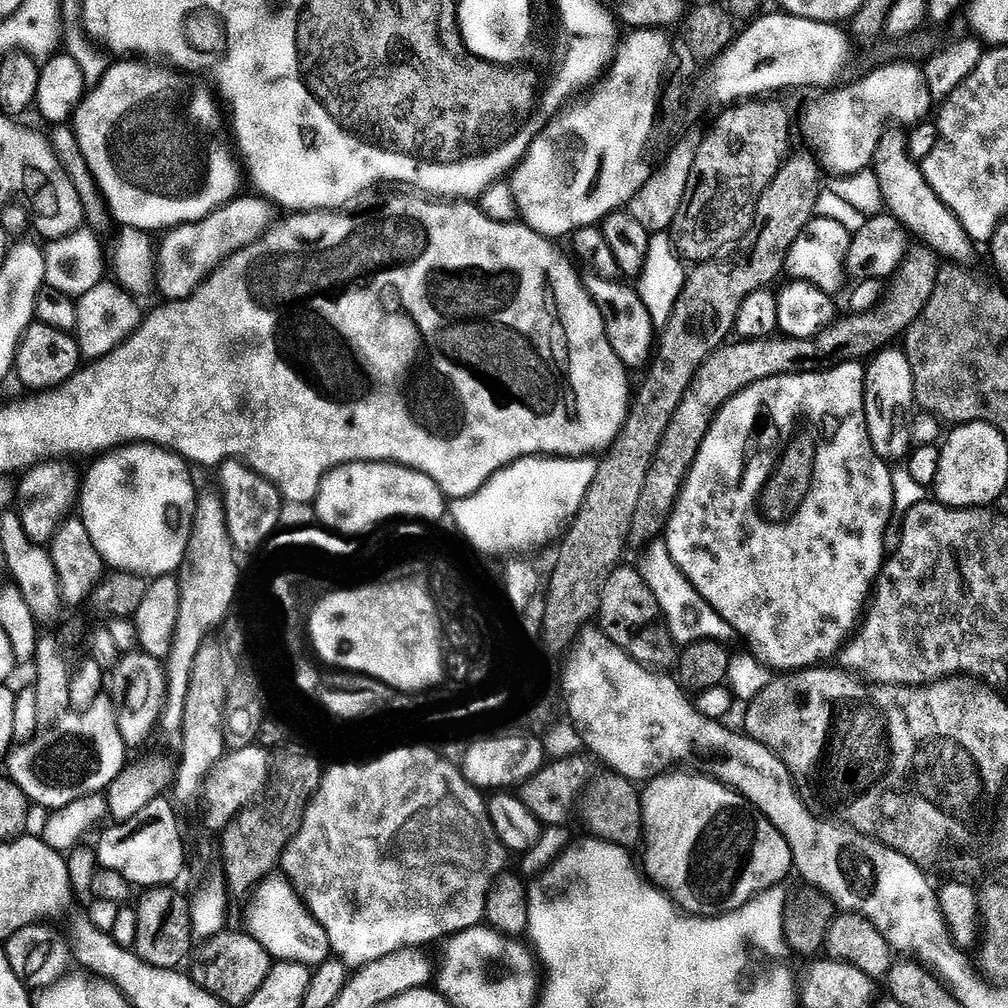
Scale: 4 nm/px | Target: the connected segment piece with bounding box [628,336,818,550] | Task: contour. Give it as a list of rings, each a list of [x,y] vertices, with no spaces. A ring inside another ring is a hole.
[[[771,336],[736,342],[712,352],[711,358],[702,364],[691,386],[683,395],[682,405],[674,412],[666,434],[663,435],[662,442],[655,452],[654,462],[650,466],[638,506],[631,518],[628,535],[629,549],[646,549],[651,542],[660,538],[656,528],[665,531],[668,527],[669,516],[680,496],[685,478],[688,477],[689,470],[693,466],[694,458],[697,457],[698,450],[709,432],[709,426],[725,402],[740,393],[742,389],[766,377],[810,372],[813,371],[814,366],[818,366],[818,356],[812,356],[814,352],[812,339]]]

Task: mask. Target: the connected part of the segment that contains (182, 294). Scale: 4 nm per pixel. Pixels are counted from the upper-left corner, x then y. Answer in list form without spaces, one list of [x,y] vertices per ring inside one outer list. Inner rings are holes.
[[[241,195],[232,199],[223,207],[217,208],[215,212],[209,213],[204,220],[193,224],[182,224],[173,227],[167,233],[164,246],[158,250],[158,288],[164,291],[169,301],[185,300],[192,295],[209,275],[216,271],[225,260],[234,252],[255,244],[270,228],[273,227],[272,220],[273,205],[267,199],[259,195]]]

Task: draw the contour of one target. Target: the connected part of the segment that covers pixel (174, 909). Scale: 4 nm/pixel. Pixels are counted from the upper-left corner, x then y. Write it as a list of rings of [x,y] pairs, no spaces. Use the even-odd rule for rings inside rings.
[[[172,886],[150,888],[143,893],[140,905],[136,908],[136,945],[138,958],[150,967],[179,969],[183,960],[189,959],[194,948],[192,936],[192,906],[189,897],[175,892]]]

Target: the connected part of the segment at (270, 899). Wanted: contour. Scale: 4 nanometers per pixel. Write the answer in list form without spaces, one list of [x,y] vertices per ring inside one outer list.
[[[273,874],[264,877],[259,884],[252,888],[250,898],[252,898],[252,901],[248,904],[248,925],[246,925],[246,931],[277,961],[319,966],[329,959],[330,949],[328,947],[328,939],[326,938],[326,930],[322,930],[322,926],[310,914],[310,910],[304,905],[304,901],[293,890],[287,876]]]

